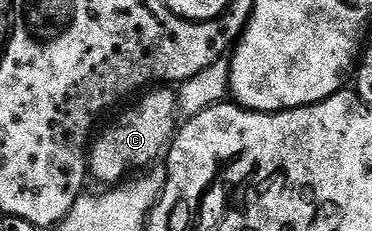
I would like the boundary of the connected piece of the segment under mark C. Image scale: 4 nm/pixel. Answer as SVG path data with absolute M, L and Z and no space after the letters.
M157 87L146 92L141 99L138 105L131 106L101 138L98 136L92 142L87 153L87 169L92 180L94 177L97 181L106 181L104 184L112 187L126 180L134 171L144 170L141 168L151 164L160 153L162 156L167 142L175 132L173 115L177 115L179 111L177 98L172 88Z

